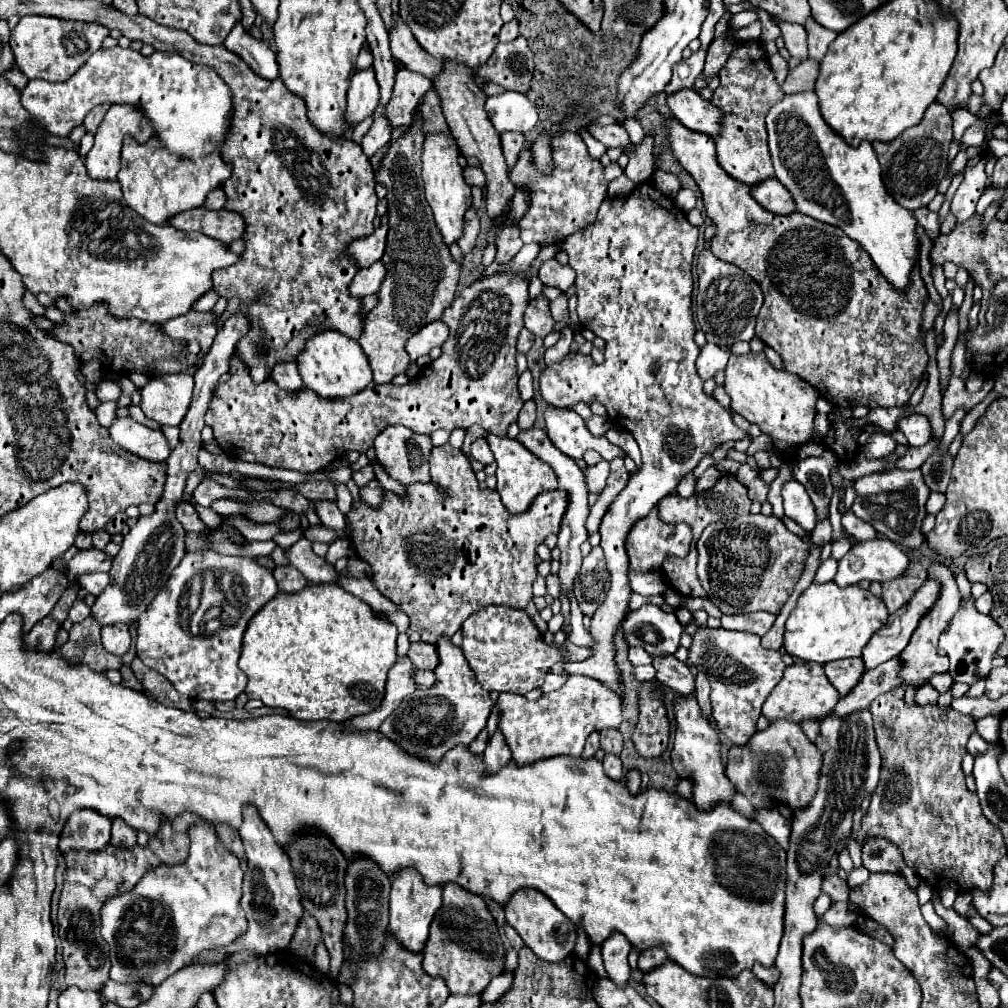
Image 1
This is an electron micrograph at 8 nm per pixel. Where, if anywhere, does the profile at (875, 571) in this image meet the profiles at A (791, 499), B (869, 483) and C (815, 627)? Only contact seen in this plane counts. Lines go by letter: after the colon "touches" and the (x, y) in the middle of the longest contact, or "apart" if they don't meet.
A: apart
B: touches (890, 540)
C: touches (843, 586)

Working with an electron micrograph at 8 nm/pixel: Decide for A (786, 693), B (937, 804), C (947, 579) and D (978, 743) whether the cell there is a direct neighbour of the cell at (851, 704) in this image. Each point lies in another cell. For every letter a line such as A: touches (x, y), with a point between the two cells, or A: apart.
A: touches (834, 705)
B: touches (884, 693)
C: touches (900, 670)
D: apart

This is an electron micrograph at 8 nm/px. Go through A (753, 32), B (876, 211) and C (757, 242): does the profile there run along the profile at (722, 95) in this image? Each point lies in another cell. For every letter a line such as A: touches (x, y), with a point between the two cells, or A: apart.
A: touches (746, 39)
B: touches (767, 134)
C: touches (724, 169)

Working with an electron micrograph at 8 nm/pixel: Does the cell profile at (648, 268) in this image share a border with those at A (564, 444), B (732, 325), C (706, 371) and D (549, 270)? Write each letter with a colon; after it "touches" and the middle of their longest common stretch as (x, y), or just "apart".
A: touches (560, 407)
B: touches (694, 317)
C: touches (696, 368)
D: touches (574, 271)

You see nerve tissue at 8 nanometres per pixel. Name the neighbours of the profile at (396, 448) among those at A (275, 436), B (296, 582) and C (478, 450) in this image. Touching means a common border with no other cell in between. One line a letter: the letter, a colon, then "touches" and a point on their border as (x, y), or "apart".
A: touches (402, 425)
B: apart
C: apart

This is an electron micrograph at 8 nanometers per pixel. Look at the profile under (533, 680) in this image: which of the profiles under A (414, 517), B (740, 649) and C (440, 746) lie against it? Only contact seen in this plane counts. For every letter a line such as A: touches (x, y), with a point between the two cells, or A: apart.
A: touches (491, 605)
B: apart
C: touches (472, 671)

